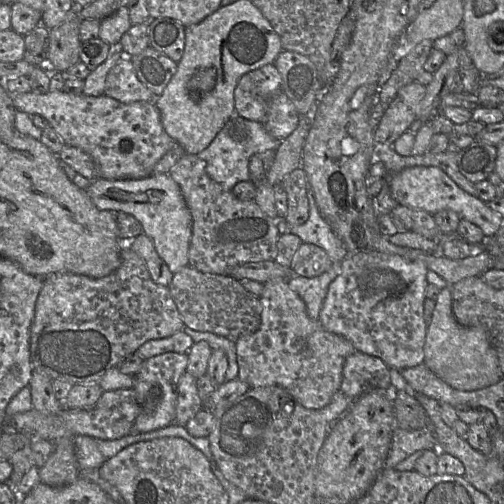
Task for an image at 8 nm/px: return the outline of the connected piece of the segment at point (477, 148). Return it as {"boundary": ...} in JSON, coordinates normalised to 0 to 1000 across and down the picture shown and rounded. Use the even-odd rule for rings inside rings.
{"boundary":[[[940,278],[909,302],[909,331],[913,341],[942,365],[968,355],[980,341],[984,313],[986,290]]]}

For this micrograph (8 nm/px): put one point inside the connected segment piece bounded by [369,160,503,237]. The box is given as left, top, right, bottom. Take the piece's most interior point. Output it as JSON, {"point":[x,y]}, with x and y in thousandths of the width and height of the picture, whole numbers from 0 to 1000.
{"point":[849,373]}

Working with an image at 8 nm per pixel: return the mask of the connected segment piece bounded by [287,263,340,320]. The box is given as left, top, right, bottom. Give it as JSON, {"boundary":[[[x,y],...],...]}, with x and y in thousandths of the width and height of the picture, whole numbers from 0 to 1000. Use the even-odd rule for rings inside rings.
{"boundary":[[[661,522],[651,538],[633,548],[609,552],[585,544],[569,558],[573,571],[603,597],[617,633],[631,635],[651,569],[673,542],[673,522]]]}

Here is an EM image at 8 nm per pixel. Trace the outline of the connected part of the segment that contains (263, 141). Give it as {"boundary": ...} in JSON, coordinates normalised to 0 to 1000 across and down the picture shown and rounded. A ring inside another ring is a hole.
{"boundary":[[[472,228],[462,230],[427,270],[411,294],[391,306],[393,313],[409,321],[411,345],[444,375],[458,377],[472,361],[496,357],[494,317],[508,306],[526,300],[546,300],[556,280],[540,272],[516,242],[488,238]],[[460,246],[478,254],[474,272],[464,272]]]}

